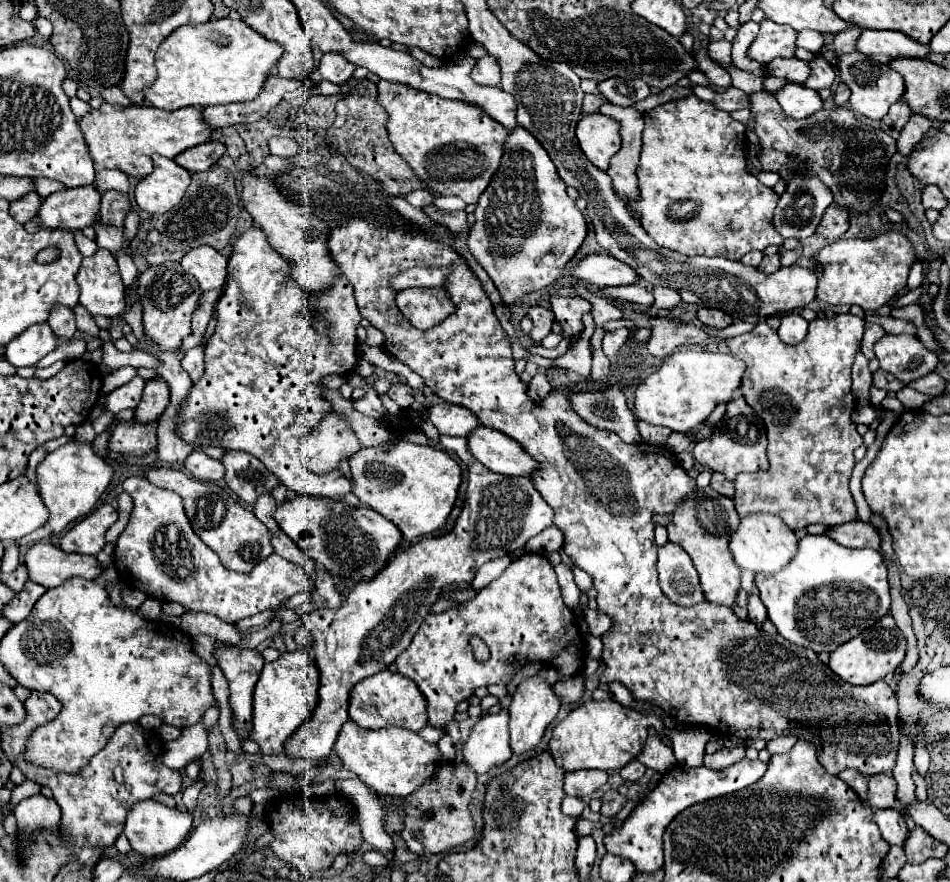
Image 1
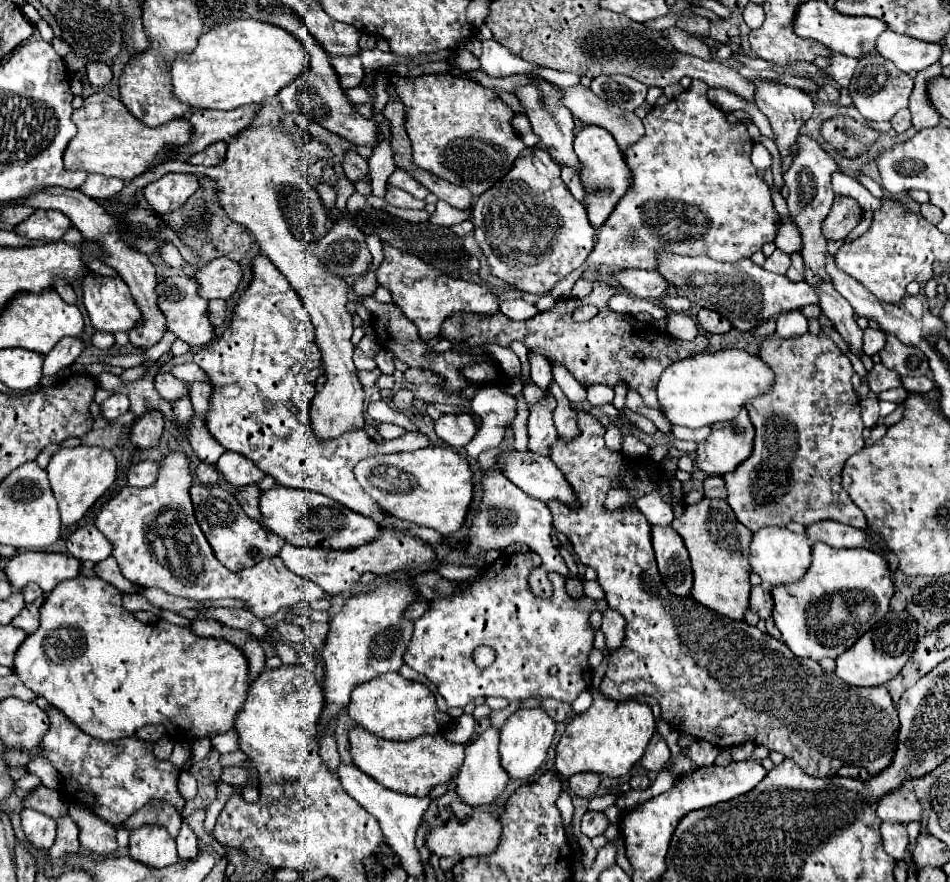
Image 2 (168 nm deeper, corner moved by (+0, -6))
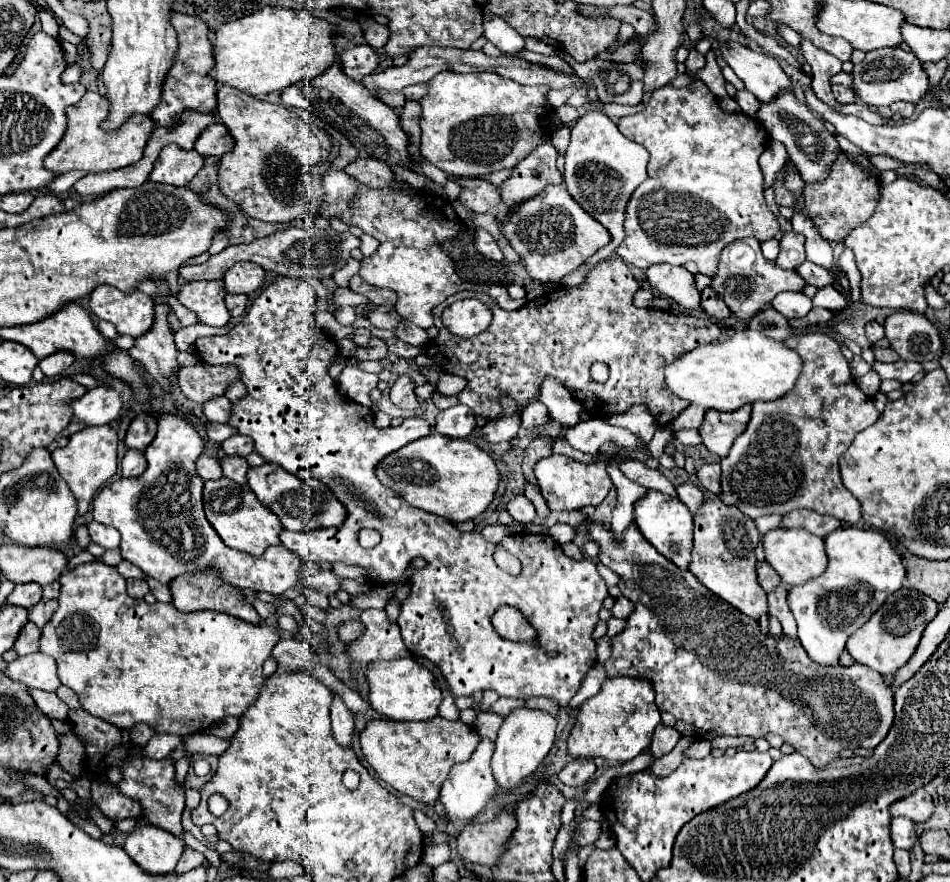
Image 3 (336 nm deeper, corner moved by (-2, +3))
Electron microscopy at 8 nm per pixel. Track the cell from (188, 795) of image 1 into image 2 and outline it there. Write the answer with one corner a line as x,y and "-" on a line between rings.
183,823
181,829
179,829
179,835
175,837
177,841
177,851
179,851
179,857
181,859
193,859
193,855
199,853
199,847
197,847
197,837
191,829
189,823

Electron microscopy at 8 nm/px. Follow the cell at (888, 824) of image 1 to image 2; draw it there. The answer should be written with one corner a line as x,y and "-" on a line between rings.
881,823
881,837
885,851
897,861
903,859
907,847
907,827
903,823

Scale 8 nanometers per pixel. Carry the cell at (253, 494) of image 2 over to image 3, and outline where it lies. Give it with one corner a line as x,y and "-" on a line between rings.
221,456
219,458
221,462
221,468
223,468
223,476
239,482
239,484
247,484
247,470
249,470
249,464
245,458
239,458
239,456

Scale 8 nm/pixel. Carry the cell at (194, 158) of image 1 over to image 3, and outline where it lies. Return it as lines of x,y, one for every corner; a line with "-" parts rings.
217,122
217,124
207,126
199,134
199,138
195,142
195,150
201,156
219,156
221,158
223,154
227,154
229,150
233,150
233,144
235,144
235,140
229,134
227,126
221,124
221,122

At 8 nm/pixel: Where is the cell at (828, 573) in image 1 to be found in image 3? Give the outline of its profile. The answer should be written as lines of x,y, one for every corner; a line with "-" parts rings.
853,526
839,528
825,538
825,548
829,556
827,570
815,580
809,580
801,586
793,586
787,598
789,598
789,608
799,626
801,646
805,648
809,658
823,666
837,666
839,656
845,650
847,638
871,618
871,614
887,600
889,594
901,588
901,582
905,578
905,566
899,552
877,530
863,530
863,528
853,528

